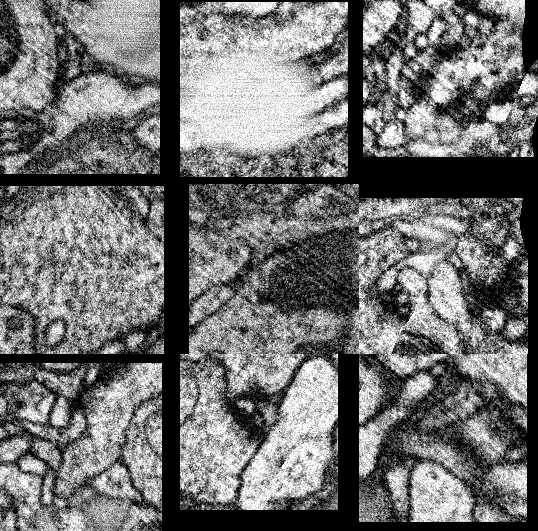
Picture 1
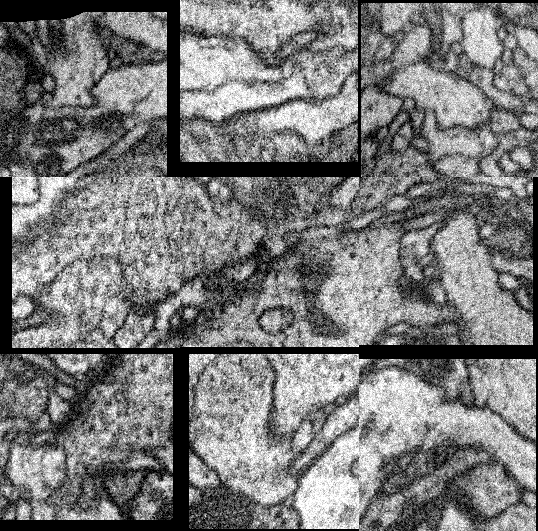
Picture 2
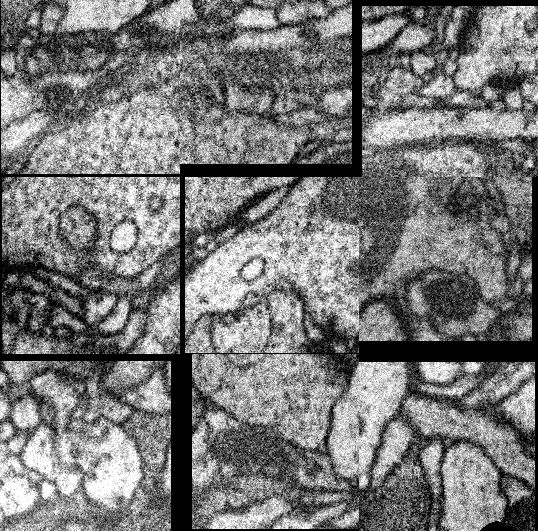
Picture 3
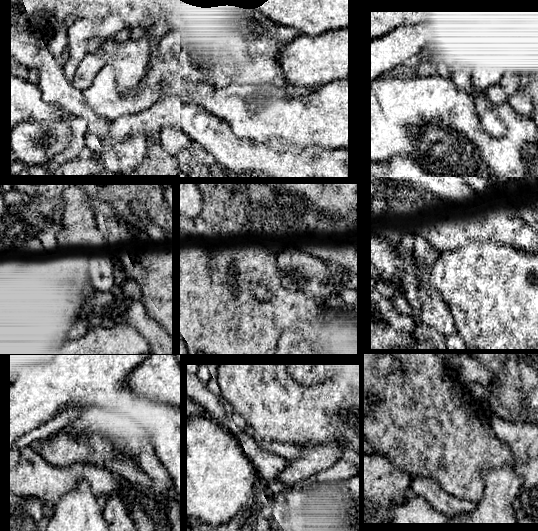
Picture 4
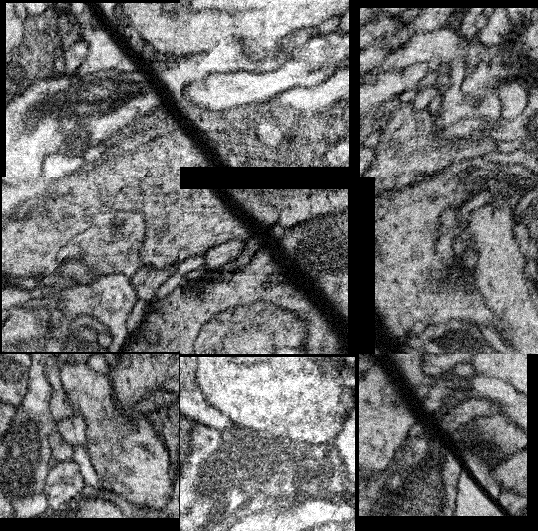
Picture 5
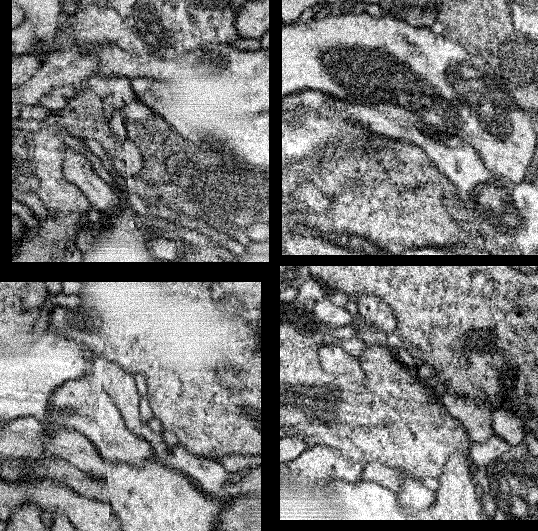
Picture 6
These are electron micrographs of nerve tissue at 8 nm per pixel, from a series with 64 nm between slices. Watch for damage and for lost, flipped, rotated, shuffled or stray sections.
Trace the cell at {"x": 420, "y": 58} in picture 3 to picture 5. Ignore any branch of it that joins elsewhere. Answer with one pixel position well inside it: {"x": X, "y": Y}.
{"x": 423, "y": 99}

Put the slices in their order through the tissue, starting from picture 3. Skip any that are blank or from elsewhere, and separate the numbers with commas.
3, 1, 5, 2, 4, 6

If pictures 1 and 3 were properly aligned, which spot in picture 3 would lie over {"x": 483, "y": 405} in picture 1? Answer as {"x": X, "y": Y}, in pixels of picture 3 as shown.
{"x": 517, "y": 389}

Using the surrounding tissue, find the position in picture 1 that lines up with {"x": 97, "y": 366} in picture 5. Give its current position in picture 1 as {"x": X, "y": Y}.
{"x": 30, "y": 470}

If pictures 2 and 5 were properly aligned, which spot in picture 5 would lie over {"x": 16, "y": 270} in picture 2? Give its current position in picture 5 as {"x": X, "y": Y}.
{"x": 15, "y": 245}

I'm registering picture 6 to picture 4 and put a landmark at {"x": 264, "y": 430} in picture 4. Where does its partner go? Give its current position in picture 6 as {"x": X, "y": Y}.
{"x": 198, "y": 444}

